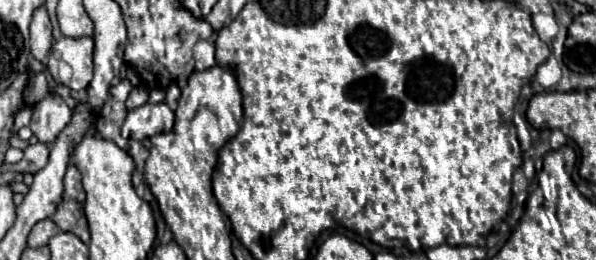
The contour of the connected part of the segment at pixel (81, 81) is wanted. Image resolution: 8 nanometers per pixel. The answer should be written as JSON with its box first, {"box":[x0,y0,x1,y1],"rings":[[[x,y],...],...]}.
{"box":[47,38,93,92],"rings":[[[63,38],[53,44],[47,70],[59,82],[59,62],[71,68],[71,80],[65,82],[75,92],[83,92],[93,78],[93,38]]]}

